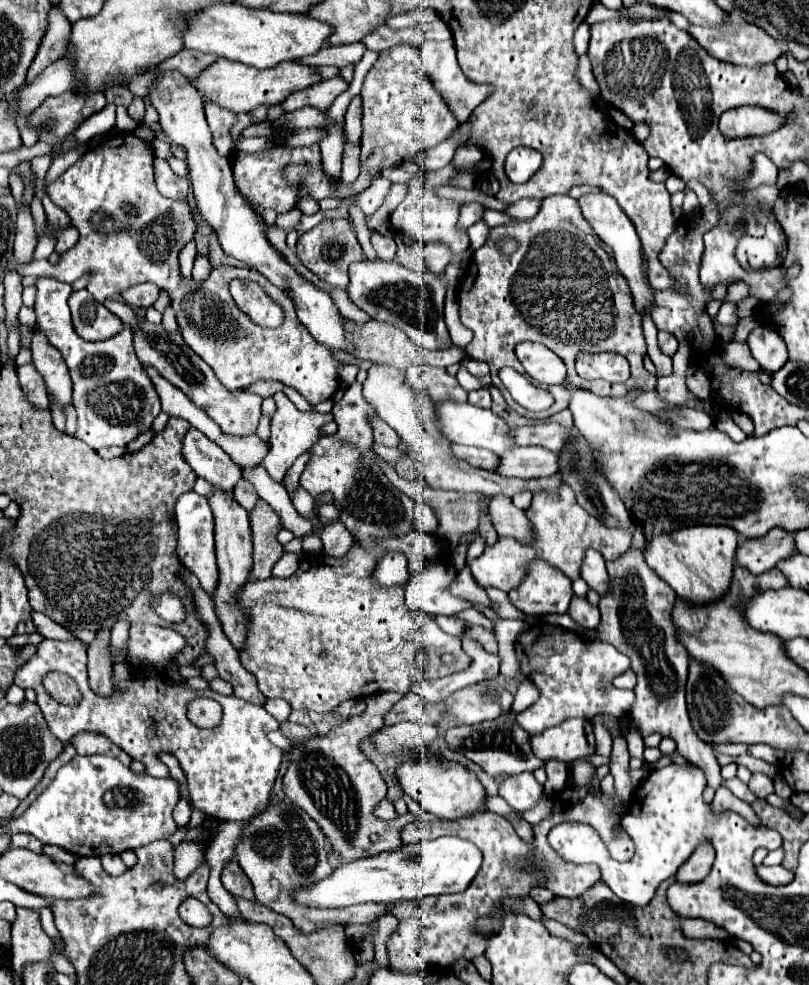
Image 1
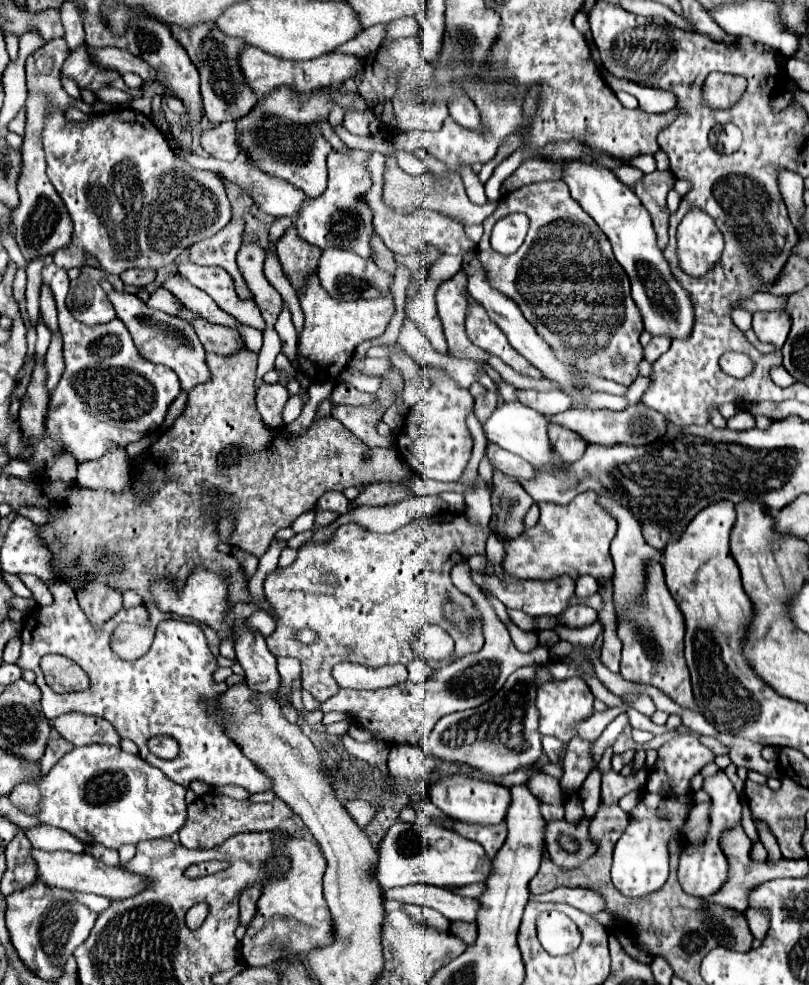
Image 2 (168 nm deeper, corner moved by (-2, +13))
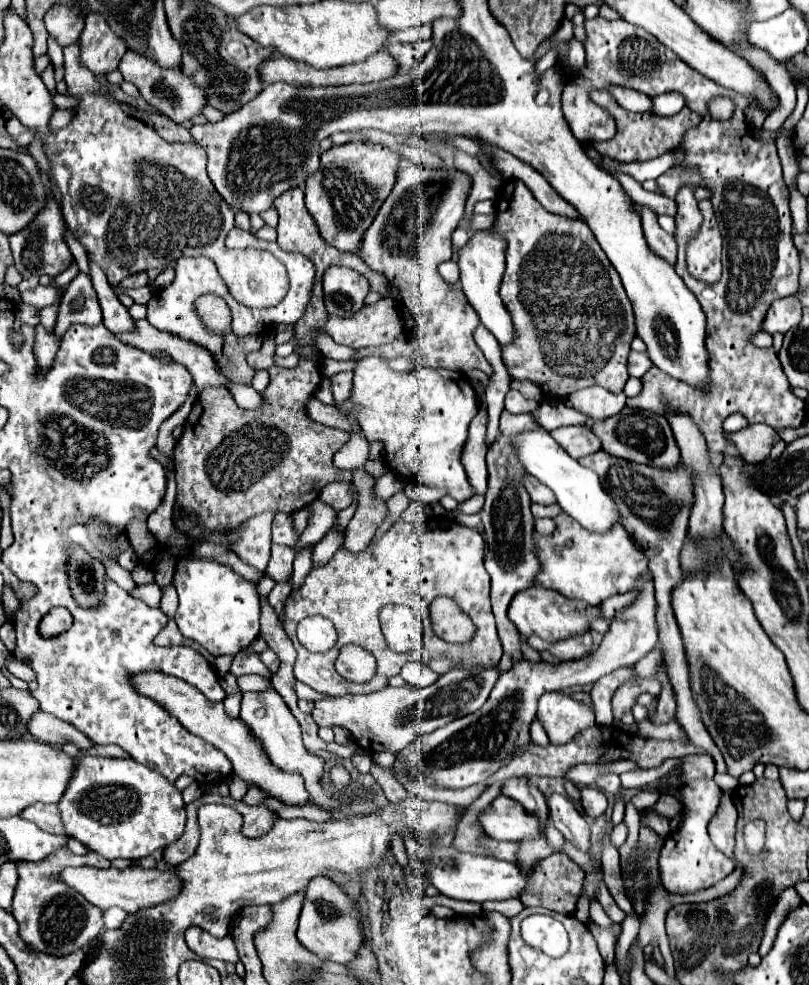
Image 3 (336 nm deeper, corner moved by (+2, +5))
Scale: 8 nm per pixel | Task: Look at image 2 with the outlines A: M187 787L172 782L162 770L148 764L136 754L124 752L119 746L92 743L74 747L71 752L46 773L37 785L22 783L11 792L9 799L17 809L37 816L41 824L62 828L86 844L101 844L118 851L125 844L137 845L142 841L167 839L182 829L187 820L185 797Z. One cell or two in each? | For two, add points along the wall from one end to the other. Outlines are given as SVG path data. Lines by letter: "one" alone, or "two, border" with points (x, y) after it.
A: two, border (38, 785), (40, 800), (37, 815)

